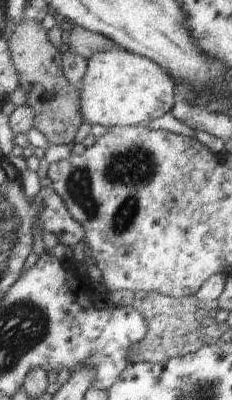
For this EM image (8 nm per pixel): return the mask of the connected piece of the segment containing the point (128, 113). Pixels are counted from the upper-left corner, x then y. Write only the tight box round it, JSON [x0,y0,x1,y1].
[79,48,174,127]

